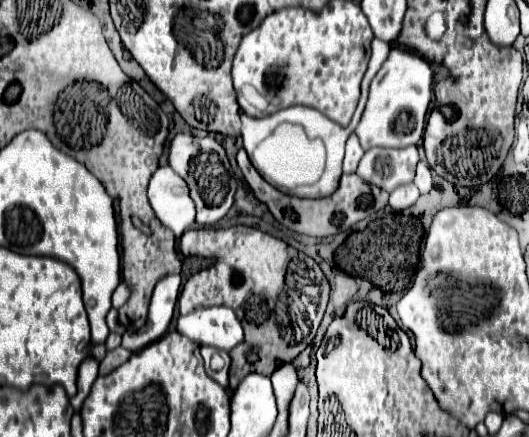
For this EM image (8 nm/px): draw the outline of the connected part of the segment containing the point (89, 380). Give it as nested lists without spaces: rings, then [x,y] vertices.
[[[88,356],[78,367],[78,393],[70,399],[70,405],[74,407],[74,411],[80,411],[96,377],[98,377],[98,361],[92,356]]]

